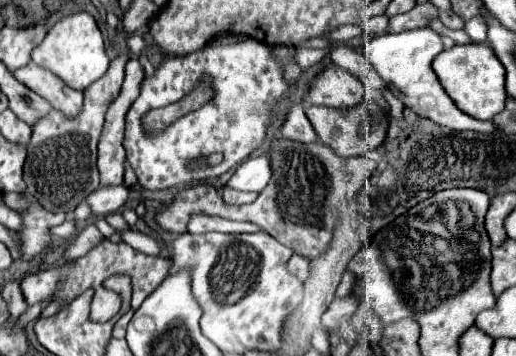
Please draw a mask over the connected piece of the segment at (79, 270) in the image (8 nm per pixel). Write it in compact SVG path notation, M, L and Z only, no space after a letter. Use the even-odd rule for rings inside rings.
M103 239L85 257L79 257L75 265L67 263L61 269L41 271L37 275L27 275L23 279L23 283L21 283L21 289L23 289L23 297L25 297L27 305L35 305L35 303L47 299L47 297L53 297L55 301L61 299L61 297L65 297L65 299L71 301L79 293L83 293L85 289L99 287L107 277L117 275L117 273L127 273L127 275L131 275L131 281L133 281L133 299L131 299L131 305L139 307L161 285L161 281L165 279L167 269L169 269L169 259L145 255L141 251L135 251L127 243L111 243L109 239Z

